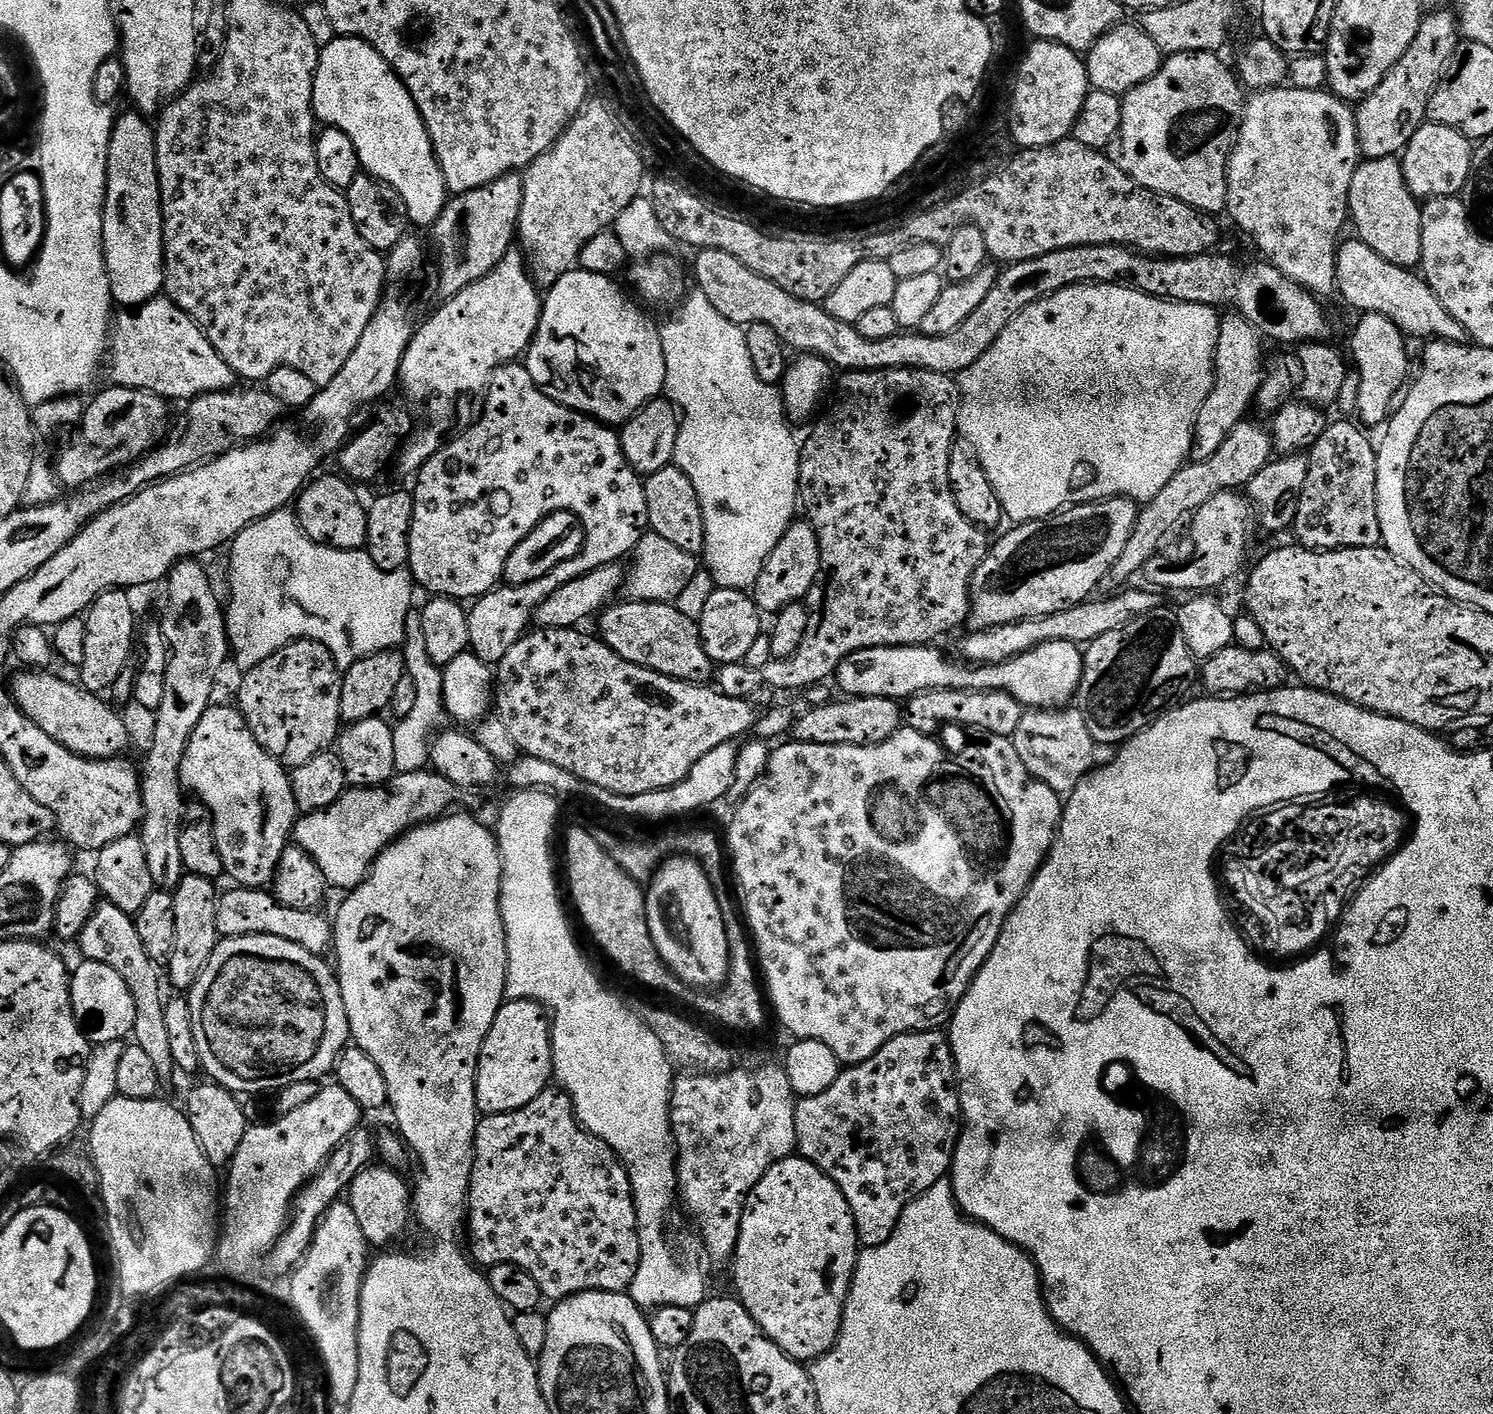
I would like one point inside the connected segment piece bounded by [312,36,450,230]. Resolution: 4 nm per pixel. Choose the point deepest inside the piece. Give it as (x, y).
(355, 90)

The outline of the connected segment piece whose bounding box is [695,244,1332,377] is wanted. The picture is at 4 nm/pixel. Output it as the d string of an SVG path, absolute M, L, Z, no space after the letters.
M1103 244L1102 246L1070 246L1066 250L1054 250L1050 254L1042 254L1042 258L1030 258L1026 262L1007 265L1001 271L998 282L994 282L994 290L981 302L974 314L958 326L950 334L941 336L926 336L916 330L904 330L890 338L862 338L858 334L856 325L838 322L838 318L830 318L826 310L819 304L811 304L802 298L794 298L794 294L786 294L782 286L774 286L766 278L754 274L738 258L726 254L723 250L699 249L696 256L696 284L699 295L705 296L730 322L747 326L749 324L765 324L771 326L777 332L778 338L789 349L800 354L810 356L821 356L826 363L831 364L833 369L844 372L877 372L878 370L890 370L891 368L919 368L922 372L933 372L943 376L955 377L957 374L974 366L994 342L1010 326L1013 318L1026 306L1037 304L1047 296L1052 296L1058 290L1069 288L1075 284L1122 284L1130 288L1137 288L1139 292L1145 292L1147 296L1153 296L1159 300L1176 300L1179 304L1206 304L1209 306L1221 306L1229 304L1229 309L1235 310L1248 320L1259 332L1261 337L1269 336L1280 344L1299 345L1301 342L1324 342L1329 339L1332 332L1332 324L1324 313L1321 301L1312 292L1306 291L1298 282L1294 282L1282 274L1273 264L1259 262L1260 264L1248 264L1243 268L1235 264L1228 256L1216 256L1217 254L1205 254L1202 256L1145 256L1143 252L1137 252L1135 248L1127 248L1124 244Z

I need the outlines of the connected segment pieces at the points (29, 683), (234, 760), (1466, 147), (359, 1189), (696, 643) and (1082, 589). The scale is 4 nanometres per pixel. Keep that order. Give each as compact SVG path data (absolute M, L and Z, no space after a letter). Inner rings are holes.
M24 670L21 673L10 684L10 695L16 707L23 710L35 724L42 726L54 742L79 756L97 759L116 758L127 753L124 751L128 748L128 728L107 699L104 701L97 693L85 692L79 683L72 681L71 684L60 676L51 676L48 670Z
M218 704L208 707L190 734L180 783L212 811L212 829L225 873L232 875L237 885L263 889L271 885L278 862L294 836L298 813L292 782L284 765L256 741L239 707Z
M1426 122L1416 131L1414 138L1410 138L1410 142L1404 148L1400 165L1404 171L1406 178L1406 186L1410 186L1410 190L1416 195L1417 200L1423 202L1433 200L1434 198L1442 198L1443 196L1460 196L1463 188L1469 187L1472 175L1472 158L1474 155L1473 141L1464 136L1458 130L1454 130L1450 126L1442 126Z
M383 1162L373 1163L360 1171L346 1189L346 1201L353 1208L368 1244L371 1247L387 1247L388 1242L403 1236L408 1223L414 1220L414 1192L395 1167Z
M613 603L598 616L599 639L610 646L614 654L626 658L626 662L634 662L638 666L675 680L684 680L688 684L707 685L713 679L714 665L702 646L697 621L686 618L686 614L682 614L672 604L623 603Z
M1127 498L1098 500L1090 504L1078 504L1050 516L1046 520L1028 520L1025 524L1016 524L988 550L988 557L978 566L972 576L970 589L970 611L967 627L974 632L987 628L1006 626L1023 620L1033 620L1039 616L1058 614L1067 608L1083 604L1093 595L1095 588L1104 583L1106 574L1118 562L1126 542L1136 525L1138 508Z

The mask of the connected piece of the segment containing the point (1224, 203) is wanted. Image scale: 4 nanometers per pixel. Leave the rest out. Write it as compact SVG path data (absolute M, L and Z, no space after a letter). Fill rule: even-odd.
M1215 51L1184 52L1169 55L1165 59L1164 65L1158 70L1158 74L1154 74L1154 78L1134 86L1134 90L1130 90L1122 97L1122 126L1118 137L1118 145L1120 144L1119 163L1128 173L1128 176L1134 178L1134 182L1138 182L1155 192L1178 198L1182 202L1186 202L1191 208L1197 208L1199 212L1209 214L1223 213L1228 207L1228 159L1232 157L1236 139L1240 137L1240 127L1244 121L1244 105L1246 103L1246 92L1237 73L1233 69L1231 72L1218 57L1220 56Z

